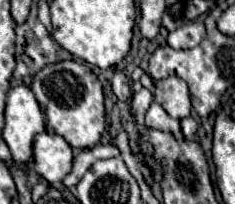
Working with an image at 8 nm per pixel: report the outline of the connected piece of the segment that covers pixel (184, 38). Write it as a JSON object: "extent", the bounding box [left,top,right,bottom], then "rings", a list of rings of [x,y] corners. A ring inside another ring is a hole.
{"extent":[168,19,204,49],"rings":[[[198,19],[198,21],[190,21],[186,25],[182,25],[180,29],[174,29],[170,31],[168,35],[168,45],[172,49],[190,49],[190,47],[196,47],[202,39],[204,39],[204,23]]]}

